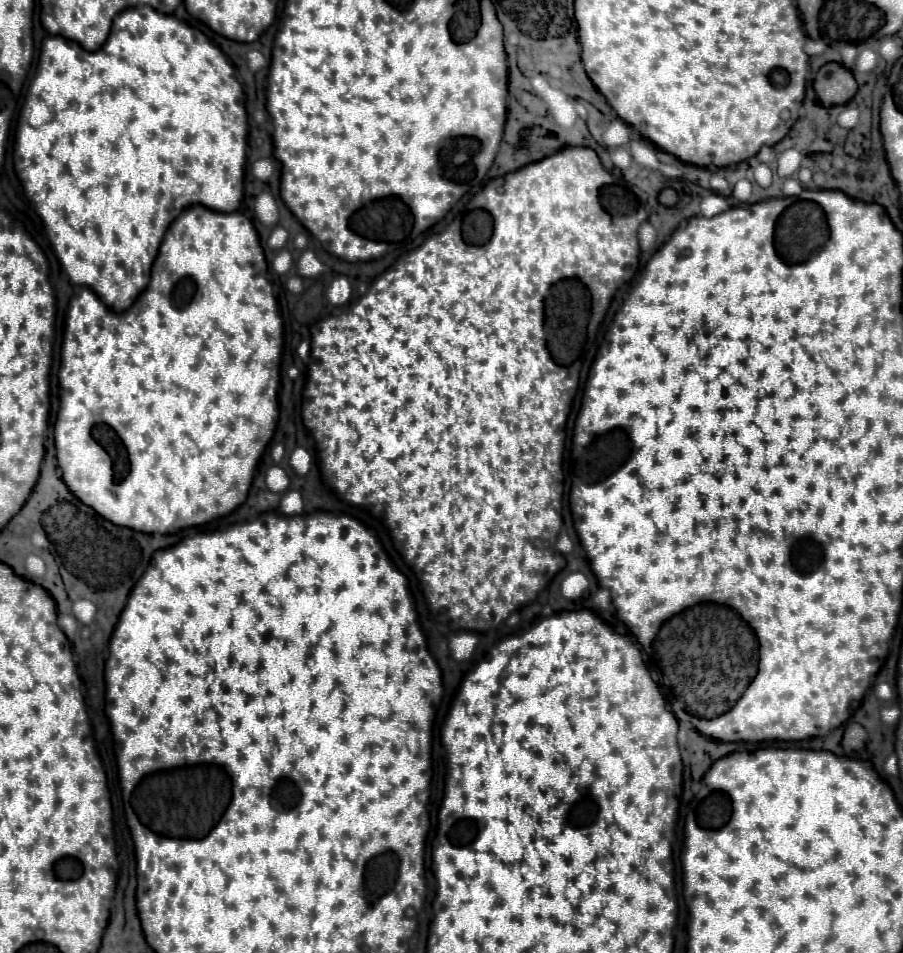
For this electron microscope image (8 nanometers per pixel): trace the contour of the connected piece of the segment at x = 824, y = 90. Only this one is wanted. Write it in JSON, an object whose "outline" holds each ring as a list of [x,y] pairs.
{"outline":[[[827,62],[819,68],[813,80],[815,92],[819,92],[819,100],[823,106],[835,106],[835,104],[847,104],[855,92],[857,82],[853,78],[853,72],[849,72],[839,62]]]}

